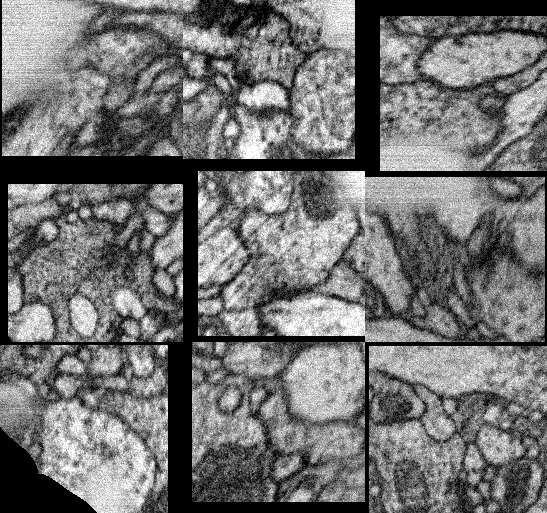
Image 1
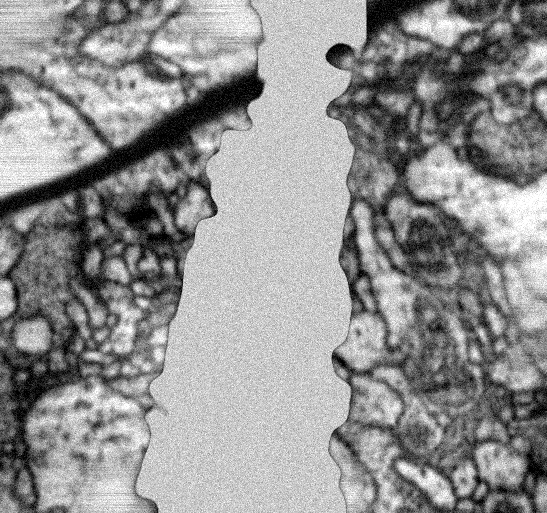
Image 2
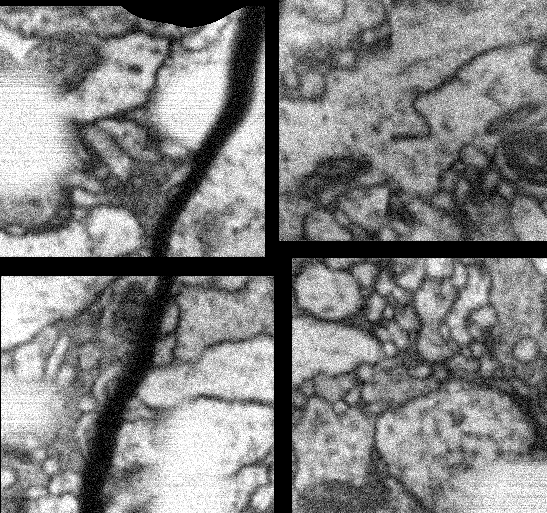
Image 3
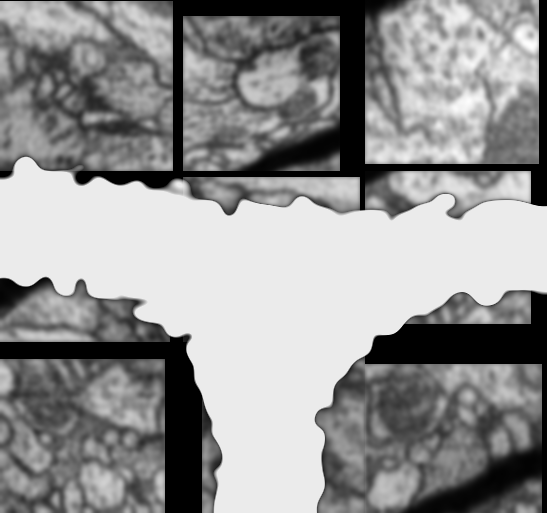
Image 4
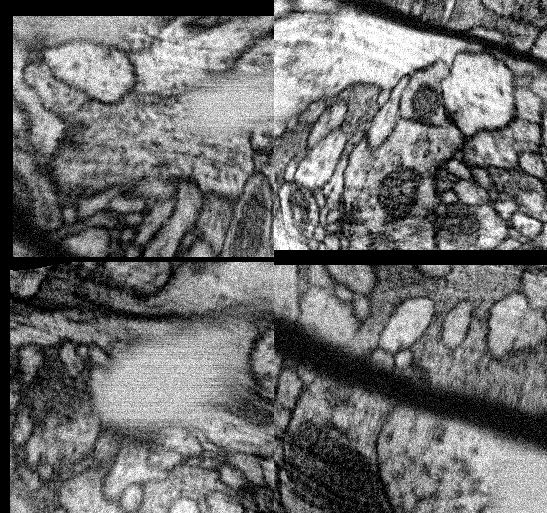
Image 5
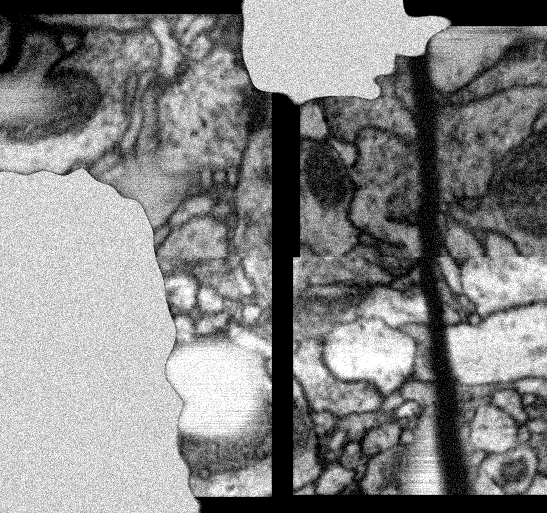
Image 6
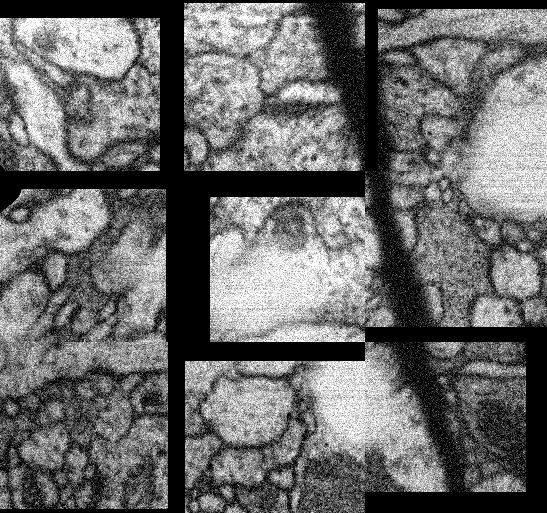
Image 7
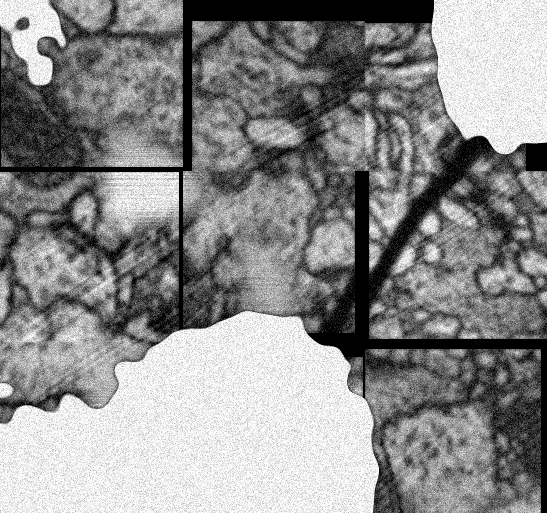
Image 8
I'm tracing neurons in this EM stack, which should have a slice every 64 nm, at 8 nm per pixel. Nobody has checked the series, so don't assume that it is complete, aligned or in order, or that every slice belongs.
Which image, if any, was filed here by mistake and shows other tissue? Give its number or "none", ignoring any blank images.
none

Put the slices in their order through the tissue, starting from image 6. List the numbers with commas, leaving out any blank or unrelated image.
6, 8, 5, 1, 7, 4, 2, 3

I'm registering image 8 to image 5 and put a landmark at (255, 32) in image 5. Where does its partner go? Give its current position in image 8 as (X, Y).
(237, 27)

